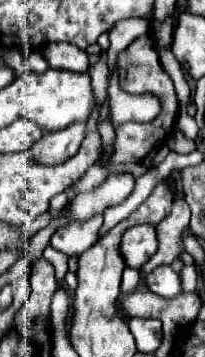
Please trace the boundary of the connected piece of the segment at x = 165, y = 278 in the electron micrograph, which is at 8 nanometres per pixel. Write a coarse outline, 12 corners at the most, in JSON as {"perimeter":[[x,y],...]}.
{"perimeter":[[161,265],[143,277],[149,291],[161,297],[181,293],[179,275]]}

